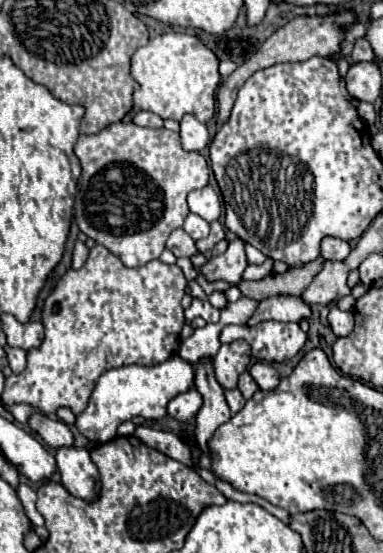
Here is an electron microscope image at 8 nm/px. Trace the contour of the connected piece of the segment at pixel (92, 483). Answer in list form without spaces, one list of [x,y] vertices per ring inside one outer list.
[[[63,446],[55,450],[57,470],[61,474],[63,486],[79,498],[95,500],[101,488],[97,466],[89,458],[89,450]]]

